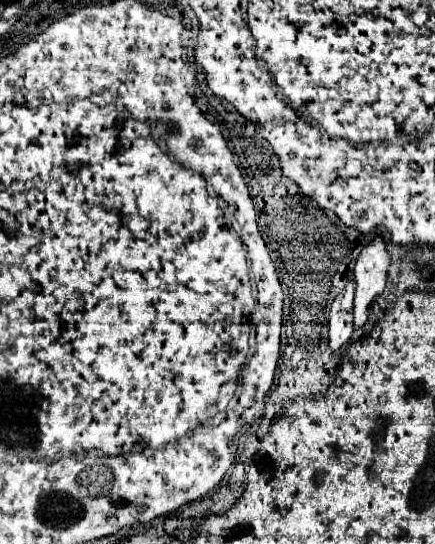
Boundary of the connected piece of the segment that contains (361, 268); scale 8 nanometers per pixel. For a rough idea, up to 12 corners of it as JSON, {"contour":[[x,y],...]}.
{"contour":[[382,237],[354,267],[354,329],[384,291],[390,257]]}

